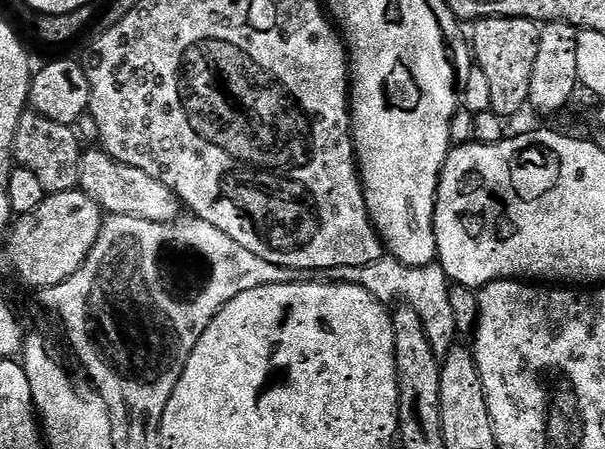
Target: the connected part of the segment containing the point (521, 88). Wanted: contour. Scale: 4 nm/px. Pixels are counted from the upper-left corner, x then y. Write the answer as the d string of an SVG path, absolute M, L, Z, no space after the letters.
M484 17L474 22L473 61L489 82L491 112L510 119L529 105L529 82L533 80L533 62L537 60L540 26L524 17Z

